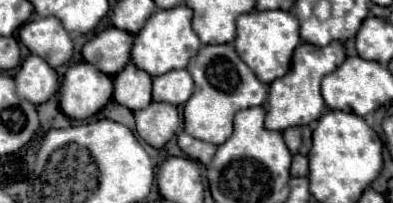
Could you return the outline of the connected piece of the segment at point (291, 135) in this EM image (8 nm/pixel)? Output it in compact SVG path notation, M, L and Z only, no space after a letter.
M295 126L295 128L287 128L283 132L285 144L293 154L309 154L311 150L311 130L307 126Z

